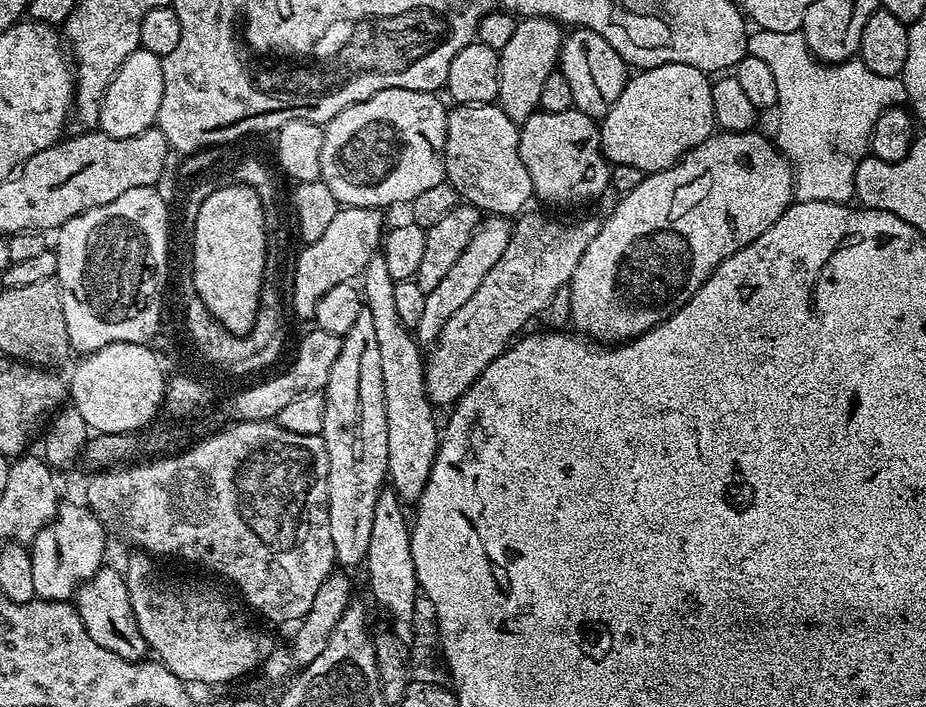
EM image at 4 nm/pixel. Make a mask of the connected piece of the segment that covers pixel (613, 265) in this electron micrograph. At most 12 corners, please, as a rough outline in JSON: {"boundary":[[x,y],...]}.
{"boundary":[[716,130],[623,193],[570,281],[623,344],[794,203],[760,130]]}

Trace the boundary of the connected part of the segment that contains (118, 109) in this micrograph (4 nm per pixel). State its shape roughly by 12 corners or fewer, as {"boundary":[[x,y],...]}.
{"boundary":[[139,47],[102,98],[99,131],[134,138],[156,124],[162,59]]}

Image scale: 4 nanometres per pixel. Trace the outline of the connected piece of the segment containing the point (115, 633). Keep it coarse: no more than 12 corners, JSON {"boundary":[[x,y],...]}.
{"boundary":[[102,566],[74,597],[86,634],[118,658],[150,649],[123,571]]}

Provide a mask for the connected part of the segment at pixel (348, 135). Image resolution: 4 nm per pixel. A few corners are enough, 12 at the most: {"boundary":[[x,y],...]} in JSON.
{"boundary":[[382,90],[323,125],[337,205],[445,183],[448,108]]}

